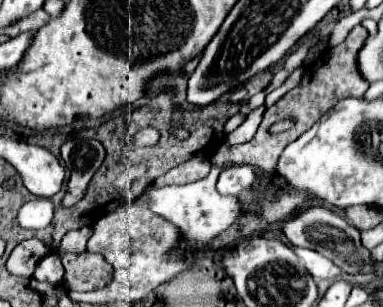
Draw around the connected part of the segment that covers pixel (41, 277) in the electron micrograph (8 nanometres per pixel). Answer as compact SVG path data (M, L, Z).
M50 253L44 259L40 259L40 263L36 265L36 273L34 273L34 277L38 281L46 281L52 285L58 285L62 281L63 275L64 267L56 253Z

